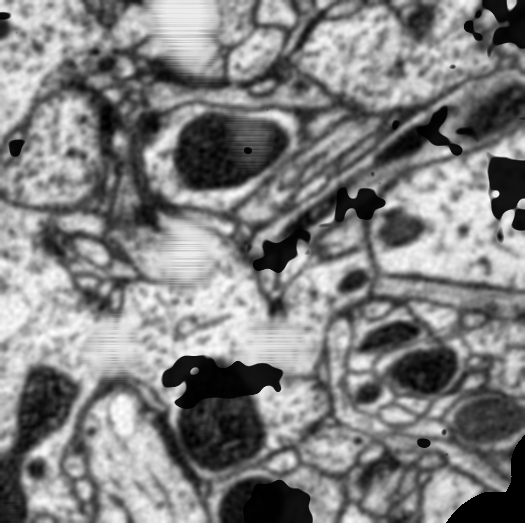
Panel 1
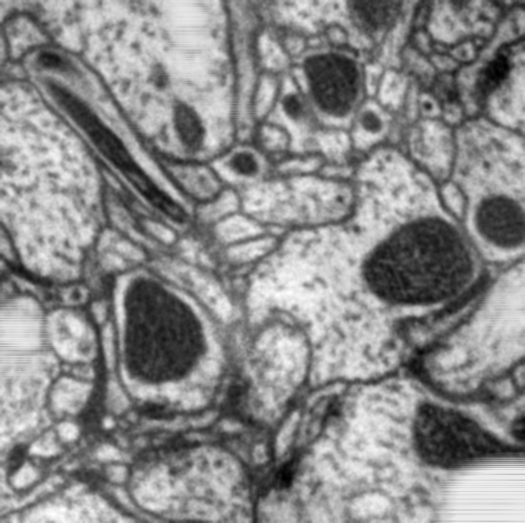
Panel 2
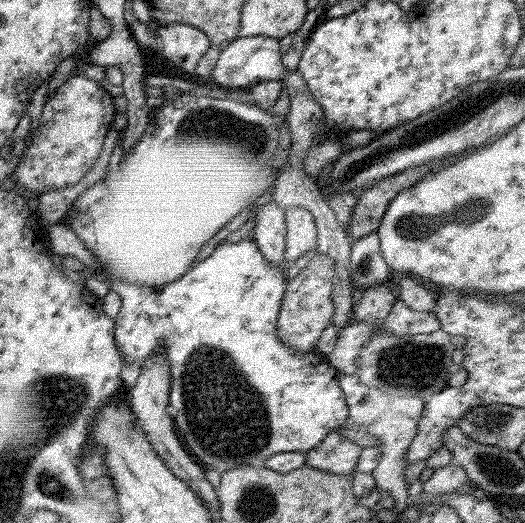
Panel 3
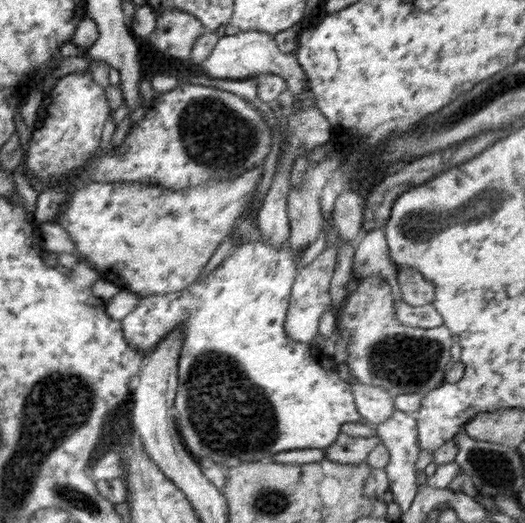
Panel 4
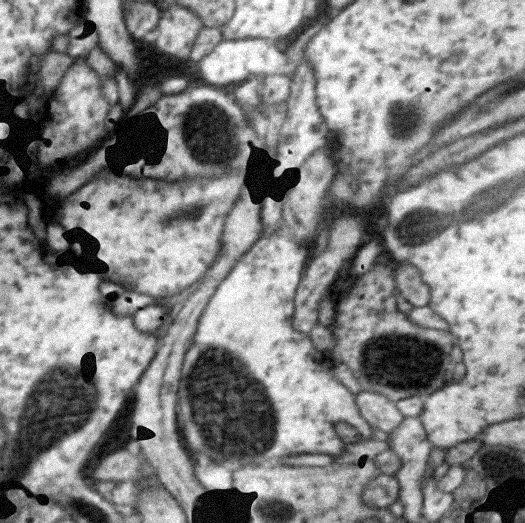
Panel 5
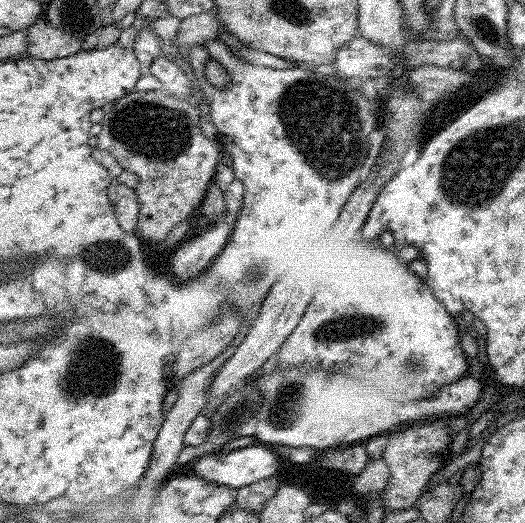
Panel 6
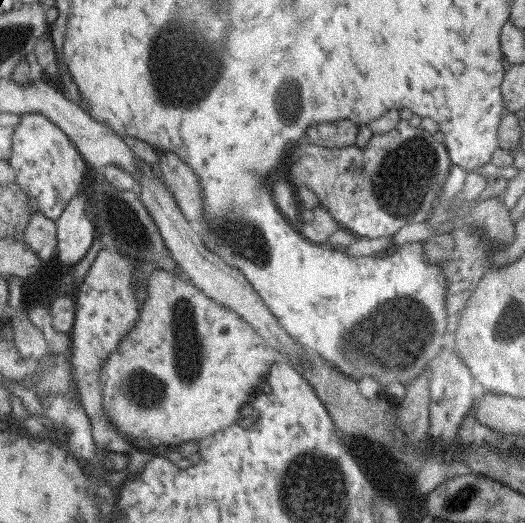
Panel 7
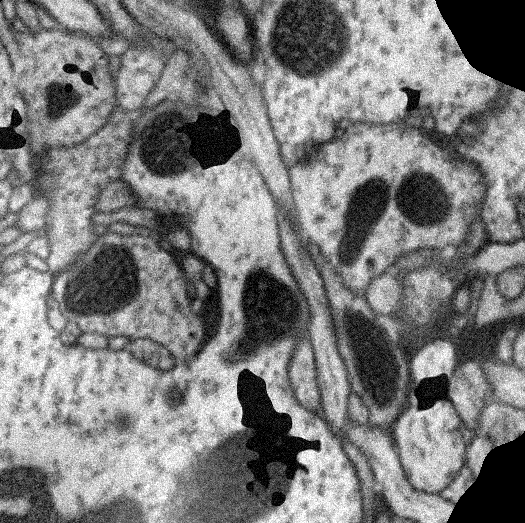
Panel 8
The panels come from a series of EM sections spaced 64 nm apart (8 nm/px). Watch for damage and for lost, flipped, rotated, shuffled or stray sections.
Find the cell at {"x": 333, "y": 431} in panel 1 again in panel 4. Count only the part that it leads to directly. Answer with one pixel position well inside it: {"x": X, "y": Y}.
{"x": 346, "y": 449}

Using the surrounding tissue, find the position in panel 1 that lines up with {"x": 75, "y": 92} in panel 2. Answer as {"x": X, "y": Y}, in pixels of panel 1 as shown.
{"x": 477, "y": 112}

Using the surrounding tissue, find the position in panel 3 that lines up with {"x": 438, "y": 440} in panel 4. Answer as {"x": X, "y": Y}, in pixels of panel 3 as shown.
{"x": 439, "y": 442}

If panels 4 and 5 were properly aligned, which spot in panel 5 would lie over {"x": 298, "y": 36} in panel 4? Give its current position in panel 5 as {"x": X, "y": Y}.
{"x": 296, "y": 37}

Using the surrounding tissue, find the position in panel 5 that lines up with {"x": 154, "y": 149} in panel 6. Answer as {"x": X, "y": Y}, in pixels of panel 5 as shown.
{"x": 390, "y": 341}

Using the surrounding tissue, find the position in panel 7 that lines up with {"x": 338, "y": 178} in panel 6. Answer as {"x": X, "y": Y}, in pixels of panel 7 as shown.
{"x": 334, "y": 346}

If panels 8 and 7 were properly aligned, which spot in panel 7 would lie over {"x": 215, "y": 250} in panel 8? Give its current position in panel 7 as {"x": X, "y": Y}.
{"x": 314, "y": 258}

